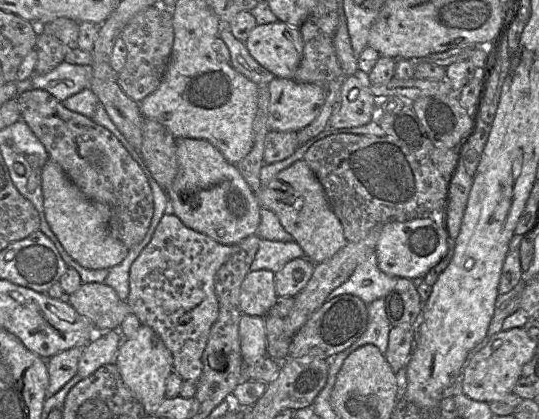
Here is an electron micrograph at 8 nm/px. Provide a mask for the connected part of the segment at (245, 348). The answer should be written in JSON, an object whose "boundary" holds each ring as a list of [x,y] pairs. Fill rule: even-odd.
{"boundary":[[[241,314],[239,336],[244,367],[268,356],[265,317]]]}

